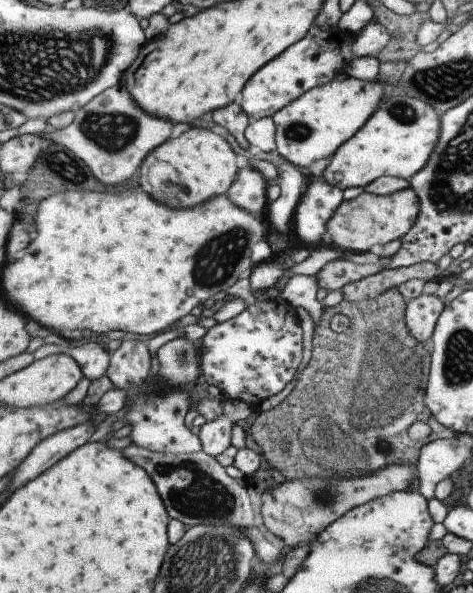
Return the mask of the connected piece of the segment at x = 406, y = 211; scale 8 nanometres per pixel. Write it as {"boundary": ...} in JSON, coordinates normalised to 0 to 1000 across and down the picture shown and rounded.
{"boundary":[[[858,315],[816,329],[761,324],[748,336],[736,339],[725,336],[685,379],[698,406],[719,423],[761,428],[776,425],[786,413],[812,413],[829,405],[841,405],[871,383],[879,363],[884,332],[867,315]]]}

